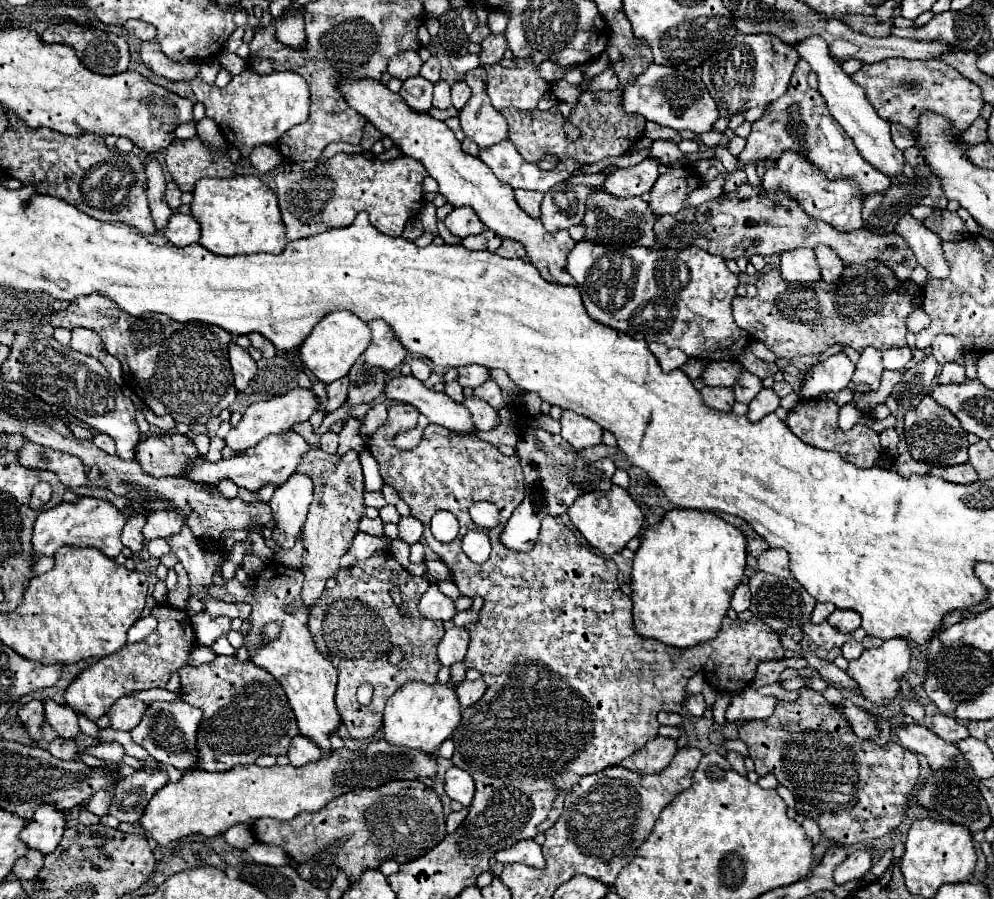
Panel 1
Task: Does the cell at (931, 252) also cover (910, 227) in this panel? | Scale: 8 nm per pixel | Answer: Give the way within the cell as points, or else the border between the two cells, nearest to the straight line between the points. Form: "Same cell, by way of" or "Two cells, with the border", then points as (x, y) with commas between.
Same cell, by way of (929, 246)

